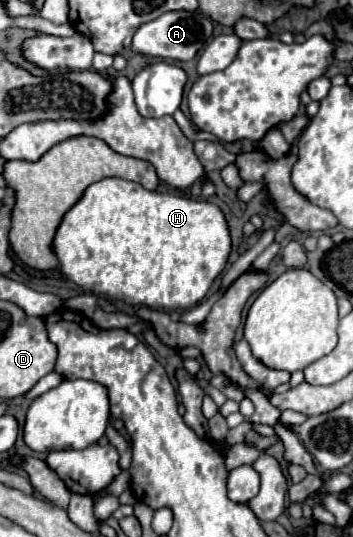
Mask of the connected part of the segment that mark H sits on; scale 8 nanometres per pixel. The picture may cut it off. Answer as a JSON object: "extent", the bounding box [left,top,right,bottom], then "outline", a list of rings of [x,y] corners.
{"extent":[53,178,231,308],"outline":[[[103,178],[87,186],[83,196],[65,212],[53,238],[53,250],[60,272],[83,290],[149,308],[189,308],[205,298],[213,280],[225,268],[231,236],[223,212],[211,202],[147,190],[123,178]]]}

